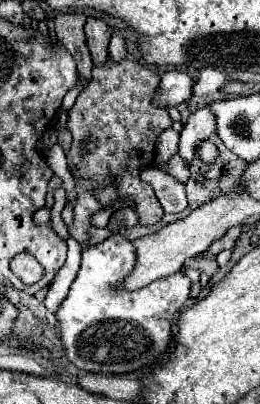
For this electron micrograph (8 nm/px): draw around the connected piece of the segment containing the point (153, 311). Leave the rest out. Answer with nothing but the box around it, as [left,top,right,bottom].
[54,234,192,374]

